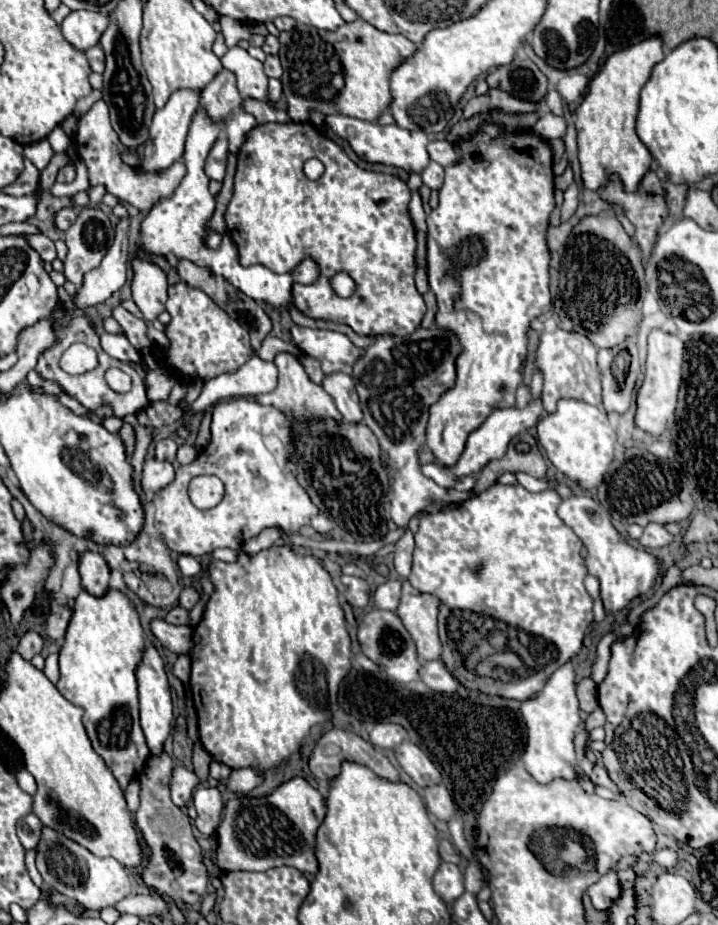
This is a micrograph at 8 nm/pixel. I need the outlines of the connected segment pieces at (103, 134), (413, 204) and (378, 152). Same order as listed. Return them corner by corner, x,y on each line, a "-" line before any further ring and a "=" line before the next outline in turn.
98,100
90,112
86,112
84,116
80,116
78,120
78,132
76,132
76,152
78,156
84,160
84,164
88,166
88,176
90,176
90,186
102,184
106,186
106,190
110,194
114,194
116,198
120,198
122,202
132,204
134,208
138,208
140,212
148,212
156,202
170,198
178,186
178,182
184,178
186,174
186,166
184,162
176,162
172,164
168,170
164,172
150,172
150,174
142,174
136,168
130,168
122,162
120,154
122,152
135,152
136,149
122,148
116,132
110,126
110,116
108,116
108,106
104,104
104,100
=
412,192
412,200
410,200
410,214
412,214
412,220
414,220
416,230
426,232
426,214
424,214
422,200
420,200
420,194
418,194
418,192
=
326,116
324,124
342,140
346,140
350,144
350,148
366,162
374,162
374,164
386,164
386,166
396,166
402,168
406,172
422,172
430,158
426,152
426,144
428,144
428,136
424,130
404,130
396,124
392,126
382,126
376,122
364,122
358,118
348,118
348,116

